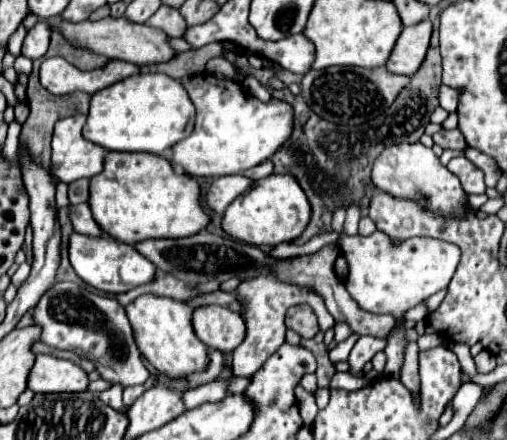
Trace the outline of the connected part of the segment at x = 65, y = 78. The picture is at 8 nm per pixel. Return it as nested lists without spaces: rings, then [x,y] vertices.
[[[61,57],[45,59],[41,63],[41,85],[53,95],[65,95],[73,91],[85,91],[89,95],[139,73],[139,67],[127,61],[113,59],[101,69],[81,71]]]

